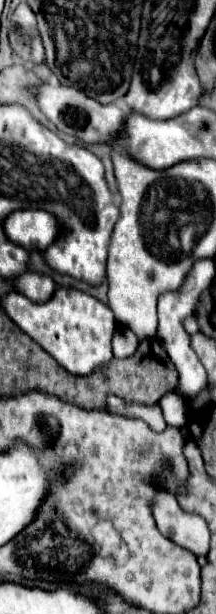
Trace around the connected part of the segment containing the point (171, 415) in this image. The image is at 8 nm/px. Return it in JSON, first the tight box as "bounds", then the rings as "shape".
{"bounds":[159,394,185,428],"shape":[[[165,394],[161,398],[159,406],[163,410],[163,418],[165,418],[167,426],[175,426],[175,428],[185,426],[185,402],[181,396]]]}

